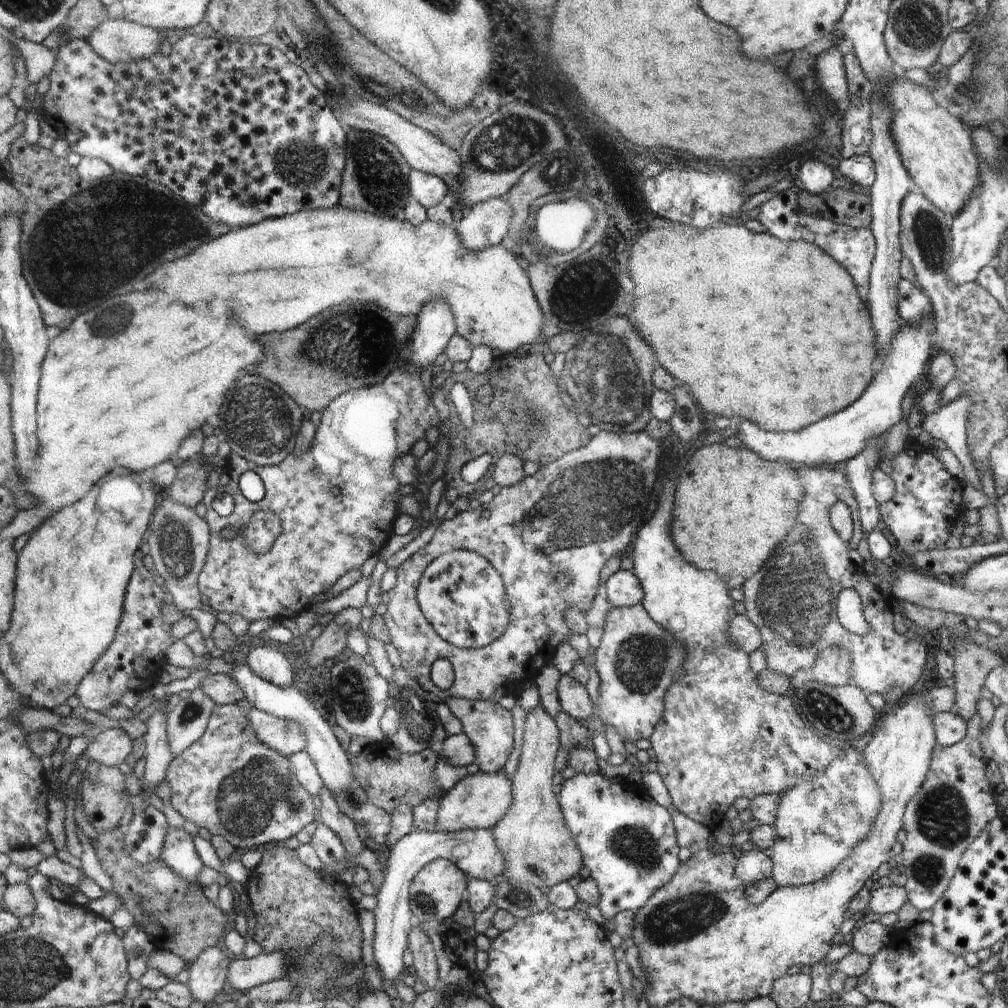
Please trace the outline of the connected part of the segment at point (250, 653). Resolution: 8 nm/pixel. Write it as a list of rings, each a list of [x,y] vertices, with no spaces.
[[[265,644],[252,650],[243,650],[247,656],[247,666],[263,680],[280,687],[291,687],[294,681],[293,672],[288,660],[278,649]]]

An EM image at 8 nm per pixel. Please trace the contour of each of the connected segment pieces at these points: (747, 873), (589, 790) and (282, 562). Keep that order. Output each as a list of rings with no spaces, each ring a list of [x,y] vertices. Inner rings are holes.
[[[753,849],[750,852],[743,852],[742,856],[736,860],[735,876],[744,886],[763,882],[774,874],[772,862],[764,851]]]
[[[601,772],[593,774],[583,774],[576,773],[570,779],[564,782],[562,786],[562,792],[560,796],[560,809],[562,809],[563,820],[566,822],[568,833],[571,834],[572,839],[575,841],[575,844],[579,848],[580,855],[582,856],[582,862],[584,867],[585,877],[591,879],[599,891],[599,900],[597,901],[597,907],[602,913],[602,918],[604,918],[605,923],[608,923],[609,920],[616,917],[618,912],[624,910],[638,911],[641,907],[644,907],[644,904],[647,903],[656,891],[659,891],[661,887],[664,887],[664,884],[669,883],[676,873],[676,868],[678,864],[678,842],[677,842],[677,833],[672,823],[672,818],[668,813],[666,808],[659,806],[653,799],[652,796],[648,795],[648,792],[644,790],[642,785],[637,783],[632,783],[628,780],[617,781],[616,779],[610,779],[609,777],[603,776]]]
[[[410,368],[408,372],[406,372],[406,370],[396,370],[396,372],[392,372],[392,376],[388,376],[388,380],[384,380],[384,384],[376,384],[376,388],[358,388],[358,390],[346,392],[344,396],[340,396],[340,400],[336,400],[336,404],[333,402],[331,407],[329,407],[325,412],[322,412],[322,420],[320,422],[320,426],[318,426],[316,430],[315,440],[312,447],[306,453],[297,454],[296,452],[292,452],[292,454],[289,455],[281,464],[273,465],[272,467],[260,467],[252,462],[247,462],[243,457],[237,456],[233,453],[231,454],[227,469],[231,476],[230,484],[209,490],[205,497],[205,504],[208,509],[206,520],[211,527],[212,539],[209,558],[204,571],[200,576],[199,584],[202,595],[210,599],[210,605],[216,609],[218,613],[236,612],[237,614],[242,615],[248,623],[267,619],[274,620],[278,623],[290,623],[294,620],[294,618],[296,618],[296,614],[301,614],[304,611],[311,610],[313,597],[318,596],[318,594],[326,593],[326,590],[328,590],[328,588],[330,588],[330,586],[332,586],[332,584],[334,584],[334,582],[336,582],[336,580],[338,580],[344,572],[348,572],[348,570],[352,569],[360,569],[362,562],[364,562],[370,554],[374,554],[374,552],[378,554],[378,550],[382,549],[382,544],[386,542],[386,538],[388,538],[390,534],[393,534],[392,522],[395,522],[394,518],[396,518],[396,506],[398,506],[398,502],[401,502],[400,496],[402,495],[401,490],[403,485],[395,478],[394,460],[396,460],[398,456],[404,456],[406,452],[410,452],[410,448],[414,446],[414,442],[417,443],[420,438],[424,436],[424,432],[426,432],[426,428],[428,428],[430,424],[434,424],[434,426],[438,424],[438,414],[436,414],[436,408],[432,406],[433,403],[430,402],[430,398],[424,394],[425,389],[424,386],[422,386],[422,382],[420,382],[421,375],[422,372],[420,372],[418,368],[416,368],[416,370],[414,370],[414,368]],[[247,471],[256,472],[258,477],[262,480],[263,486],[267,492],[262,502],[248,502],[248,500],[246,500],[246,498],[244,498],[244,496],[240,493],[237,480],[240,479],[240,476]],[[222,494],[230,494],[234,498],[234,512],[232,512],[232,514],[228,517],[220,516],[220,514],[214,510],[214,500],[216,500],[218,496],[222,496]],[[258,508],[262,508],[262,511],[264,511],[264,508],[268,508],[268,510],[276,512],[280,516],[281,526],[283,529],[283,532],[274,542],[272,549],[269,552],[260,555],[256,555],[251,552],[251,549],[244,543],[243,536],[240,537],[240,534],[234,534],[230,540],[222,536],[222,530],[226,528],[232,529],[234,524],[240,524],[240,512],[254,512],[254,510],[258,510]]]

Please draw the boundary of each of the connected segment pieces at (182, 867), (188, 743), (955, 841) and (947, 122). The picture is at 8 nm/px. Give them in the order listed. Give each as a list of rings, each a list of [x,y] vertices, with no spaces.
[[[183,827],[169,828],[161,860],[190,884],[198,883],[204,870],[194,836]]]
[[[199,687],[192,695],[181,700],[169,714],[169,744],[173,754],[178,756],[186,753],[196,742],[203,739],[211,724],[211,717],[215,712],[217,703]]]
[[[977,713],[969,722],[966,738],[952,746],[944,747],[936,744],[931,760],[931,769],[927,773],[923,787],[907,805],[907,815],[904,816],[904,835],[902,844],[904,850],[899,857],[902,873],[906,875],[905,890],[907,901],[919,911],[930,910],[943,896],[958,870],[962,854],[984,830],[988,822],[998,817],[998,802],[994,788],[986,780],[985,754],[980,748],[981,718]]]
[[[897,71],[897,82],[888,88],[888,100],[891,100],[894,117],[891,125],[893,138],[896,140],[902,161],[907,167],[908,173],[913,183],[918,185],[923,192],[923,196],[936,206],[943,214],[954,218],[969,202],[973,193],[977,190],[981,180],[981,170],[978,170],[978,158],[974,154],[974,144],[970,134],[964,130],[962,122],[952,116],[944,106],[938,106],[934,102],[934,88],[923,84],[912,82],[900,75]]]

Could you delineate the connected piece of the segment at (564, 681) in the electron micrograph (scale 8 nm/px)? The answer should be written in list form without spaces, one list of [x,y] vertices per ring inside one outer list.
[[[561,674],[557,685],[561,709],[574,719],[592,716],[593,704],[586,686],[579,684],[569,675]]]

